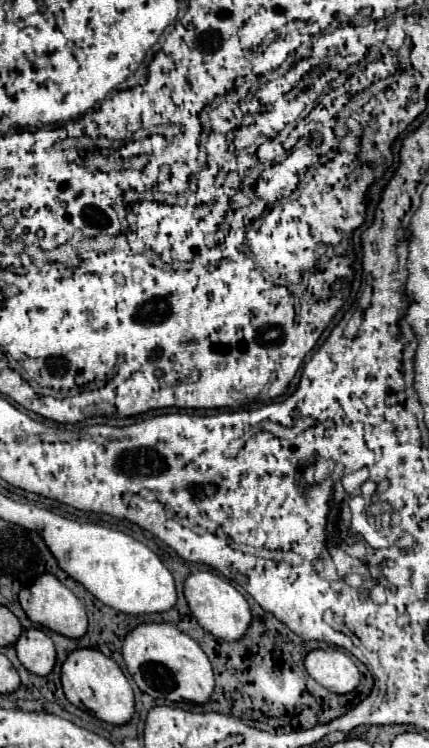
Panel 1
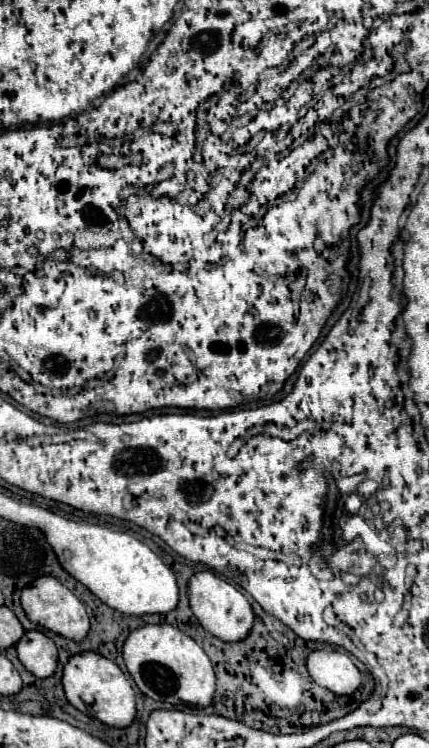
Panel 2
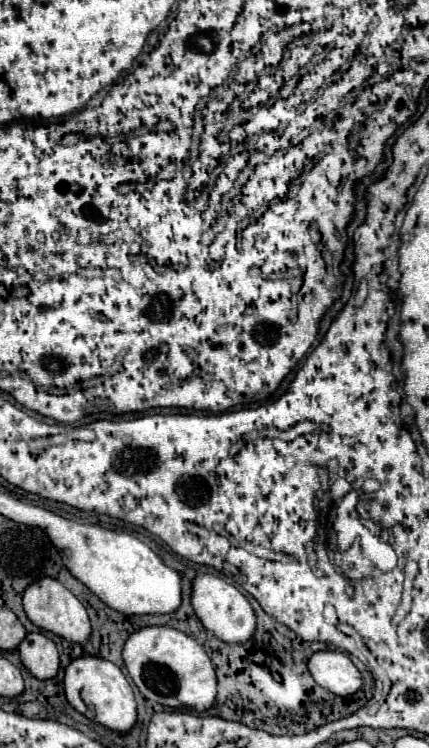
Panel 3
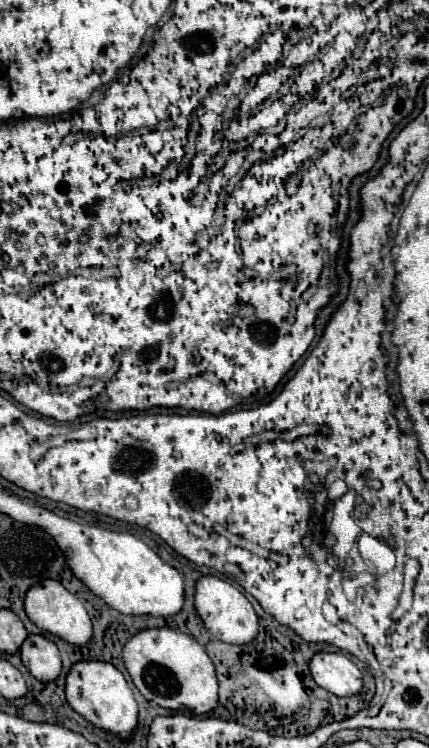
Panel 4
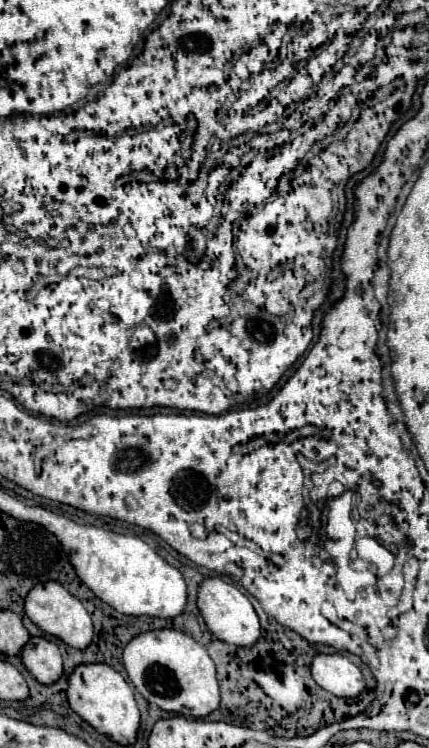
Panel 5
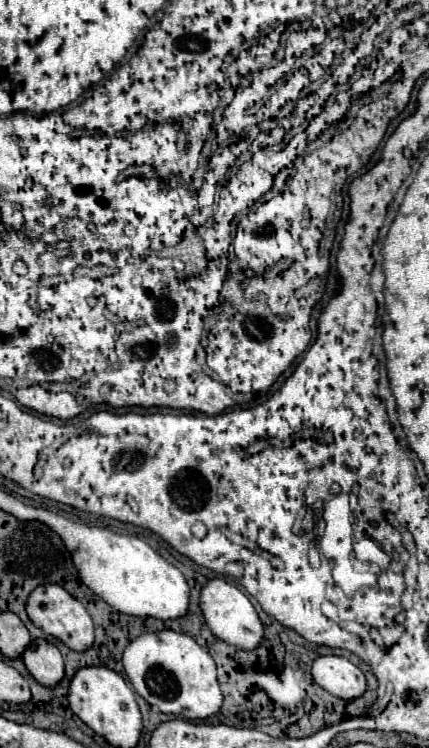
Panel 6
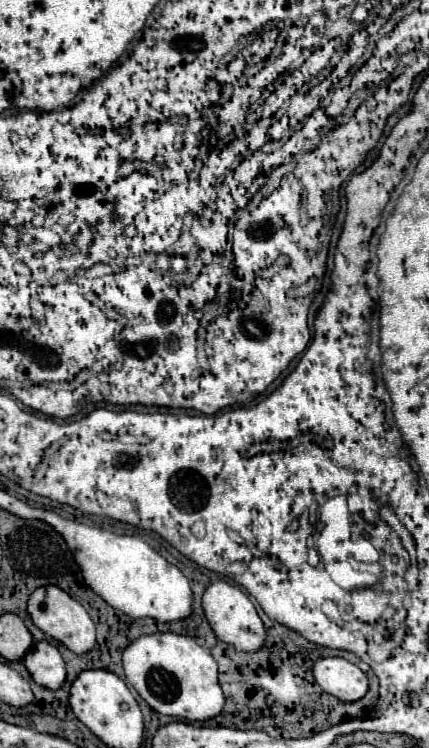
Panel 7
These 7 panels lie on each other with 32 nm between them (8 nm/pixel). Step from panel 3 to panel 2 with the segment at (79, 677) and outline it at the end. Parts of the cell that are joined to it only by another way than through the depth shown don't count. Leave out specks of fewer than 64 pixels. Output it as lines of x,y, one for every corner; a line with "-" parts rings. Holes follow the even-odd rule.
80,652
70,656
70,660
64,666
62,686
68,702
76,706
80,712
86,712
92,718
98,718
100,722
116,728
126,728
132,724
136,714
136,702
134,702
134,690
124,676
124,672
118,668
116,662
104,658
98,652

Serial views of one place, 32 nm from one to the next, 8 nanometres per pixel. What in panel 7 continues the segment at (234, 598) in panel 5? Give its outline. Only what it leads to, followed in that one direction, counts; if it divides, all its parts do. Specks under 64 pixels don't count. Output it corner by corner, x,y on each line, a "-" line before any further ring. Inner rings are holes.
224,580
212,582
204,590
202,608
204,608
204,614
206,614
206,620
208,620
210,628
218,636
218,640
222,640
226,644
232,644
234,648
244,650
244,652
254,652
254,650
262,648
264,638
266,638
264,624
262,624
262,620
260,620
260,616
254,608
254,604
248,600
248,596
240,588
228,584

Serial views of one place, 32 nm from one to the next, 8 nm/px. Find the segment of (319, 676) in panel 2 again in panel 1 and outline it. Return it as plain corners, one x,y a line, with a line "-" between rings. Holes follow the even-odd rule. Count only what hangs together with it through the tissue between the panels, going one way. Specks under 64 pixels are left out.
312,650
304,658
308,674
334,694
348,694
360,682
360,672
342,650

